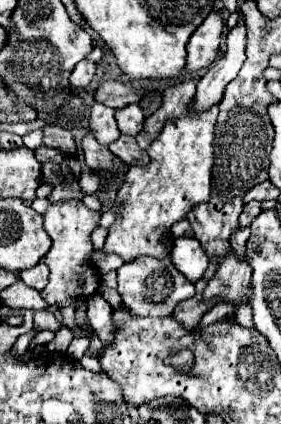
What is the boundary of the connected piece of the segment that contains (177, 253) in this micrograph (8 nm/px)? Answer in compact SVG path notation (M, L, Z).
M179 237L173 241L173 249L171 249L171 259L173 265L189 279L197 281L203 277L207 265L209 265L209 257L203 249L203 245L195 239L195 237Z

